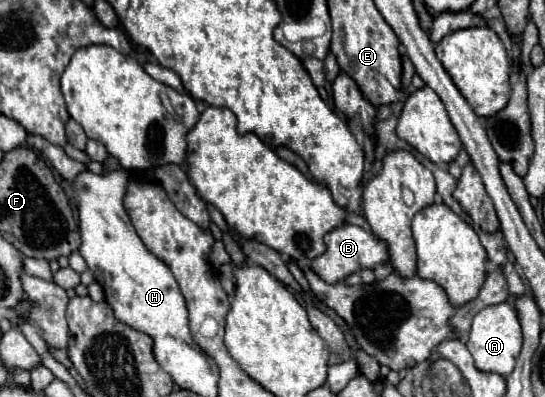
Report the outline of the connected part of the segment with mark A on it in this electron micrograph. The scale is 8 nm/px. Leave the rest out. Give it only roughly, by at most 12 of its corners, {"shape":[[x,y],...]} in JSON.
{"shape":[[484,307],[466,347],[480,371],[504,377],[522,349],[516,309]]}

